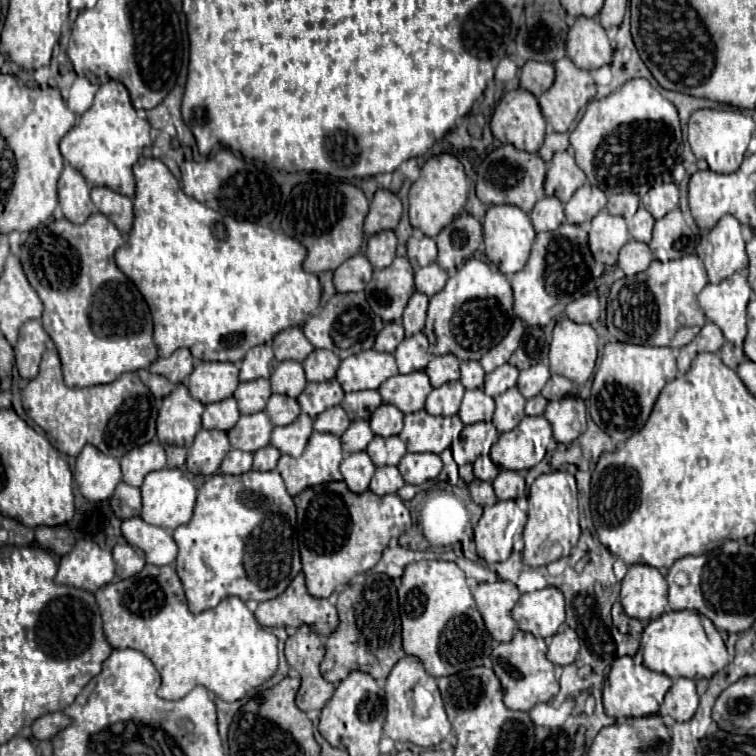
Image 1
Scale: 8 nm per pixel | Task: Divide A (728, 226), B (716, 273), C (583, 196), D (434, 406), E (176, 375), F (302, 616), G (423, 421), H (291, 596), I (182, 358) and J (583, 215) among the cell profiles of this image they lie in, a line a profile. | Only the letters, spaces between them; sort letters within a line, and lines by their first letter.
A B
C J
D
E I
F H
G

